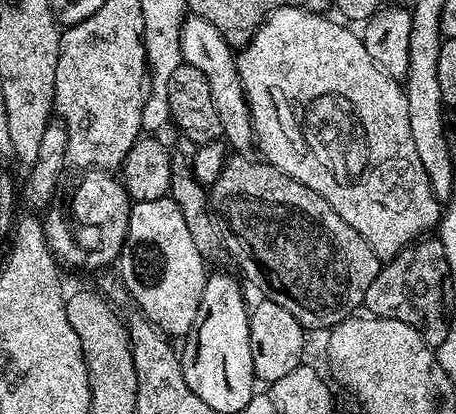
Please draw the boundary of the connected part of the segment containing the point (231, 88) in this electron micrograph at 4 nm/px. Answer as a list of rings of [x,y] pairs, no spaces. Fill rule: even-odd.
[[[191,16],[183,23],[181,50],[184,63],[197,68],[197,72],[201,72],[205,80],[209,80],[209,92],[213,92],[213,104],[217,108],[217,116],[221,116],[221,128],[226,145],[235,152],[250,151],[255,146],[255,129],[251,123],[247,93],[243,91],[235,67],[236,55],[227,43],[227,35],[222,34],[213,24],[209,24],[209,20]]]

